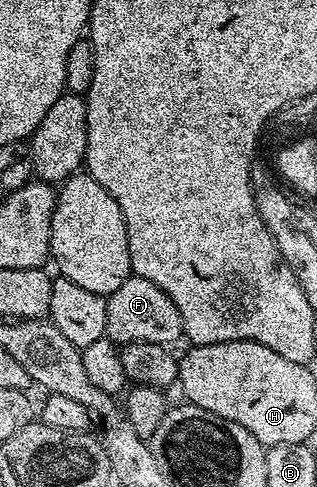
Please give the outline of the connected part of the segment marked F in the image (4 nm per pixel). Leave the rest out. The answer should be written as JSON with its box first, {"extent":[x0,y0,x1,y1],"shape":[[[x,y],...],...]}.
{"extent":[106,276,183,344],"shape":[[[137,276],[128,277],[124,280],[124,284],[120,284],[120,288],[116,288],[116,292],[112,292],[106,298],[106,337],[119,344],[132,342],[171,344],[170,342],[183,337],[180,312],[176,312],[176,304],[172,304],[172,300],[168,300],[168,296],[160,292],[160,288],[152,284],[152,280],[144,280]]]}

